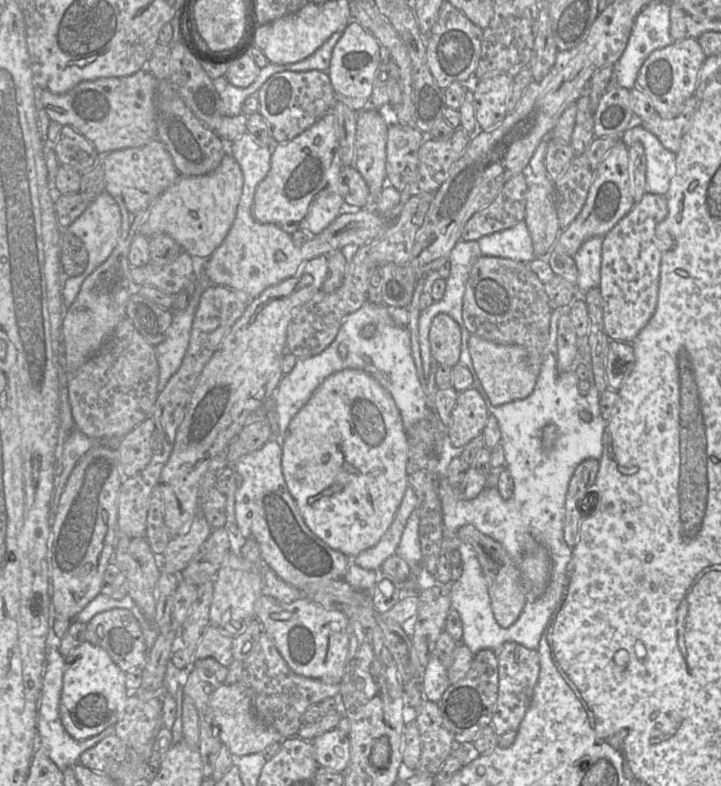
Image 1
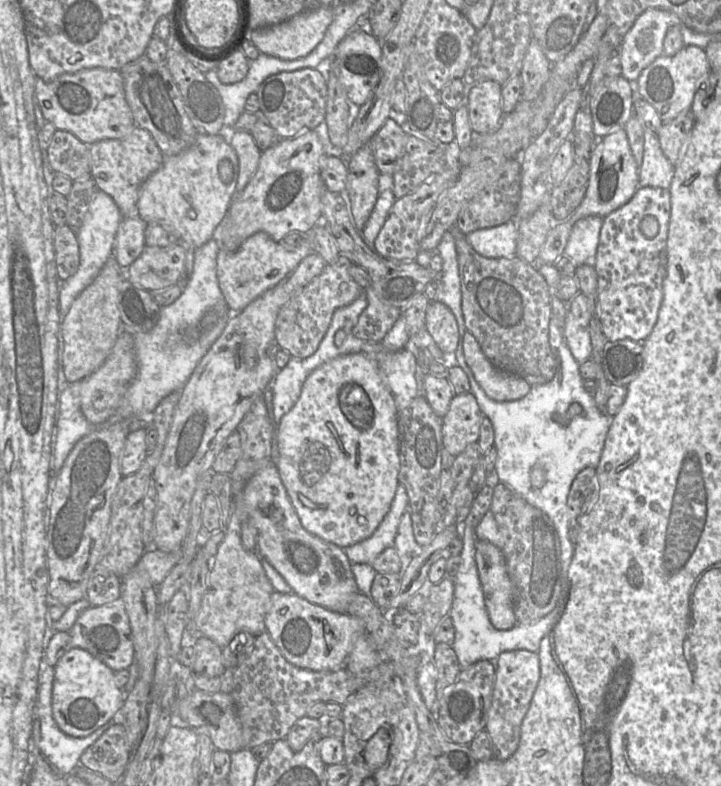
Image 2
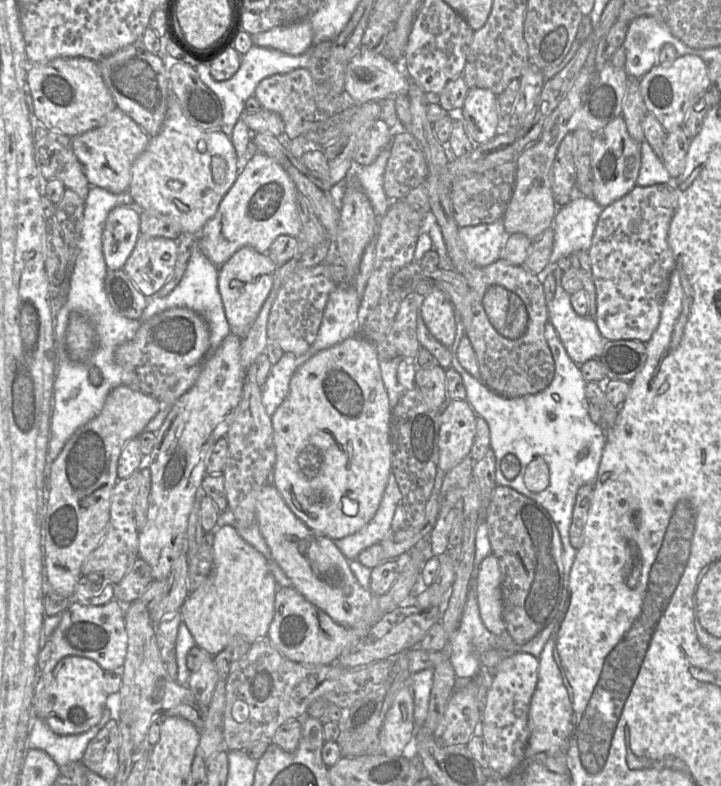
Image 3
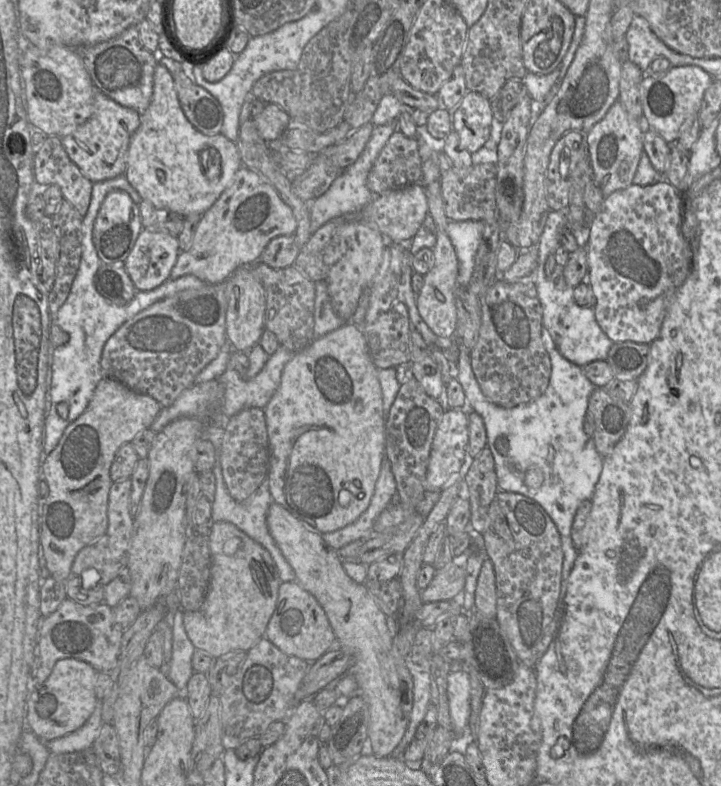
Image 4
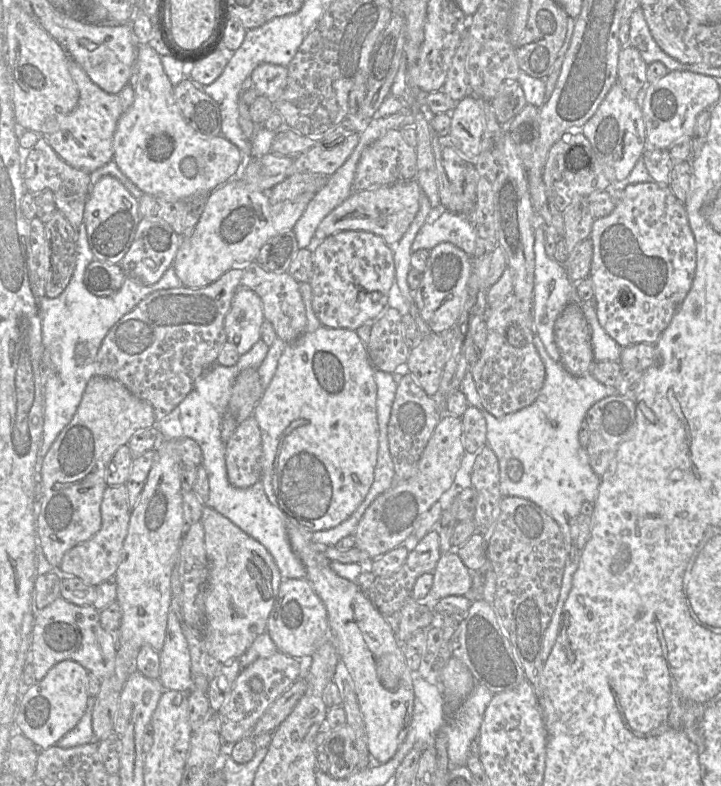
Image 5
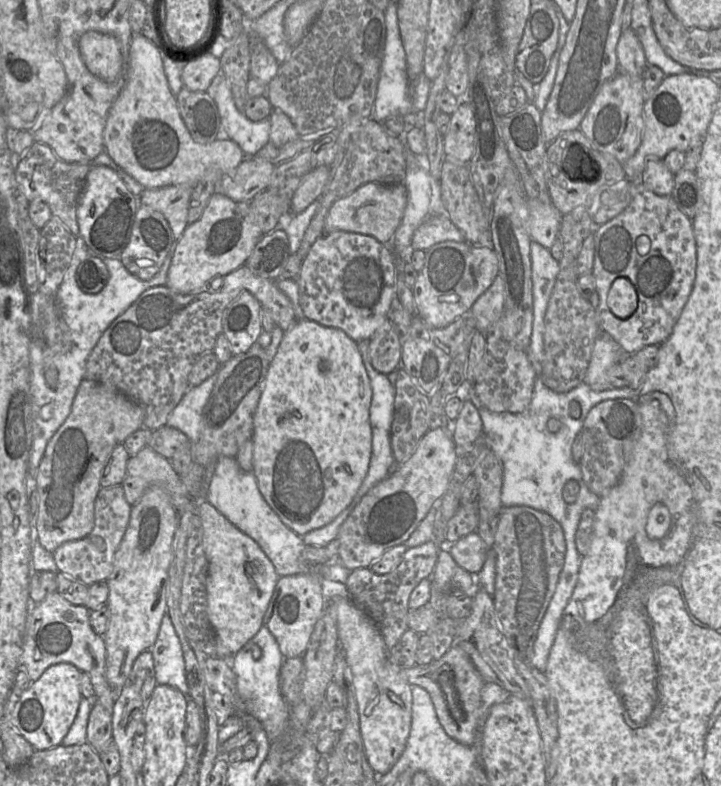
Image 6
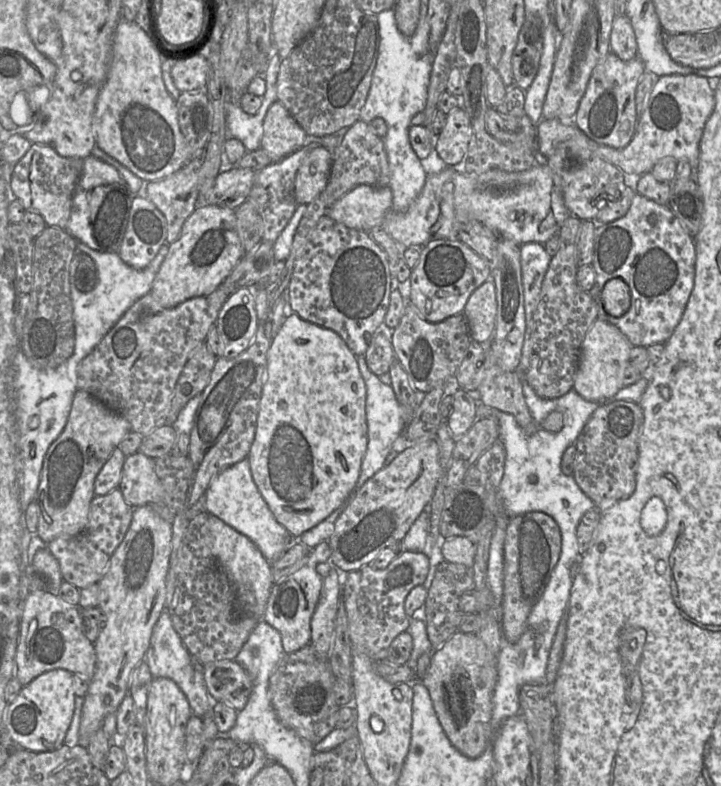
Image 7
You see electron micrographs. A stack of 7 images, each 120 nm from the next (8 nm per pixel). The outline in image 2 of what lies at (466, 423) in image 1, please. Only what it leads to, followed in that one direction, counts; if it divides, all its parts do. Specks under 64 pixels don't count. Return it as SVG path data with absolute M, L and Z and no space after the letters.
M471 392L454 395L450 402L448 412L442 418L443 448L452 456L456 457L463 452L469 444L477 442L483 417L478 403Z

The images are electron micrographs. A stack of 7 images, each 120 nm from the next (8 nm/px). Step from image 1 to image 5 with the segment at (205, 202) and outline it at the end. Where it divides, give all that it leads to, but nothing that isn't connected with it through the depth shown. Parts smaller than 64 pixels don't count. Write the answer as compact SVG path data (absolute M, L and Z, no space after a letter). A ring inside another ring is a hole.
M148 44L138 46L132 86L133 104L118 120L114 133L113 160L121 172L143 193L162 197L167 201L178 201L194 194L209 194L239 175L246 157L224 136L203 138L185 121L175 101L174 86L164 71L160 55ZM186 157L195 158L197 163L197 174L192 178L184 176L181 170L181 163Z

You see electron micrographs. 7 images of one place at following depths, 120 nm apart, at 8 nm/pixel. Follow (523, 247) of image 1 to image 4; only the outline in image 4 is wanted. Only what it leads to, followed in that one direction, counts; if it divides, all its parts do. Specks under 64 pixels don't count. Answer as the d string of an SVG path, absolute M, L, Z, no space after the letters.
M449 221L446 233L455 249L459 270L457 284L467 286L474 270L475 257L482 238L482 221Z

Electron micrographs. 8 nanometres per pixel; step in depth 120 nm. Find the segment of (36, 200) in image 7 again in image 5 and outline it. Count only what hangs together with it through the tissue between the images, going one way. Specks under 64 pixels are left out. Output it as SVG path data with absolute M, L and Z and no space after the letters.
M42 137L30 150L23 173L27 192L38 193L44 189L53 192L57 210L70 224L77 228L83 222L84 208L90 192L90 174L74 168L62 160L49 143Z

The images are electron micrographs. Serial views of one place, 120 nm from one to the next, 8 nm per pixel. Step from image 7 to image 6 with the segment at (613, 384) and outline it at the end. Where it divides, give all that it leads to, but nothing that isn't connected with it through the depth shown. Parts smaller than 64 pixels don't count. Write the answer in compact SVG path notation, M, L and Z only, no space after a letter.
M601 332L594 343L584 382L595 391L612 387L608 371L614 364L621 363L622 358L620 345L611 336Z

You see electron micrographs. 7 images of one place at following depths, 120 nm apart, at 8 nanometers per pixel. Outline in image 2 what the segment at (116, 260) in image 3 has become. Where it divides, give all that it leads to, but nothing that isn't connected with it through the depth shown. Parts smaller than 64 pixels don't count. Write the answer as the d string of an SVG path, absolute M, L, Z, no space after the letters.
M141 217L122 219L113 248L120 266L128 268L143 252L146 226L147 222Z

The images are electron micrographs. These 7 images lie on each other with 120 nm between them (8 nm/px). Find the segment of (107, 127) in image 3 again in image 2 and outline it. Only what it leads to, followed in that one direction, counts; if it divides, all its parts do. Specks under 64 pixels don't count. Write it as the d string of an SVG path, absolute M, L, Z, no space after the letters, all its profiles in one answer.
M136 126L130 134L123 138L100 140L89 145L89 148L91 174L98 189L113 198L123 218L140 217L138 201L141 187L164 161L164 155L150 132Z

